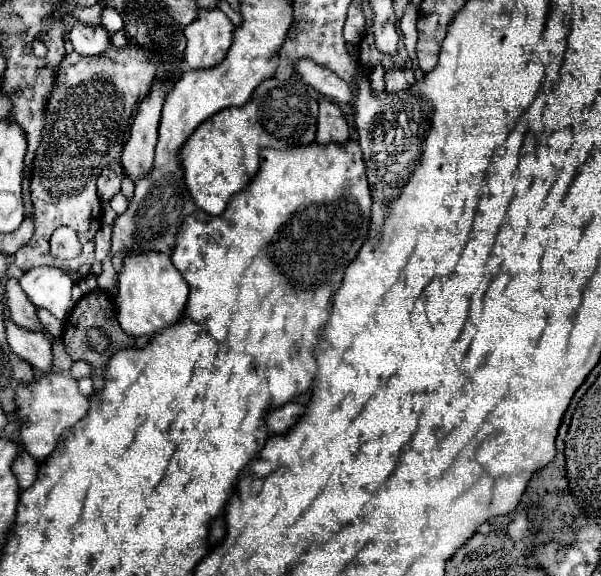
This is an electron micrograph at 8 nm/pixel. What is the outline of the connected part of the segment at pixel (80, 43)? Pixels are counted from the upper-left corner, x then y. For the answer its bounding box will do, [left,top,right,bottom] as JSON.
[69,22,109,56]

